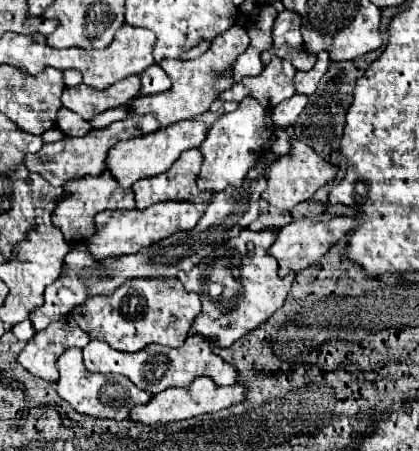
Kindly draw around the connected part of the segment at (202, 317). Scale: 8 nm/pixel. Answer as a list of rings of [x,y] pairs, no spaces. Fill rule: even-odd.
[[[244,229],[238,237],[234,237],[234,249],[230,255],[240,253],[240,283],[242,283],[242,293],[236,295],[236,307],[234,309],[222,309],[218,301],[210,299],[208,295],[202,297],[202,311],[194,319],[188,335],[202,335],[210,343],[218,347],[230,347],[234,341],[242,339],[256,327],[264,325],[286,301],[286,295],[290,291],[290,285],[294,281],[294,273],[288,277],[278,277],[278,263],[274,257],[268,255],[268,247],[276,239],[276,233],[270,231],[250,231]]]

